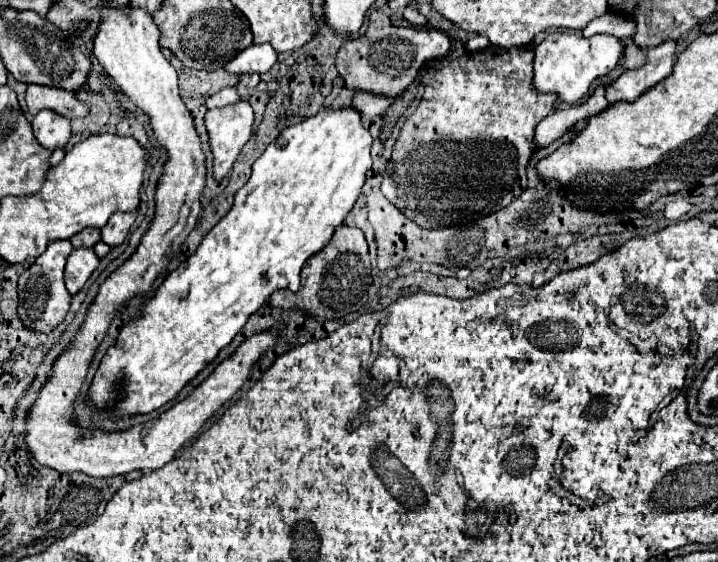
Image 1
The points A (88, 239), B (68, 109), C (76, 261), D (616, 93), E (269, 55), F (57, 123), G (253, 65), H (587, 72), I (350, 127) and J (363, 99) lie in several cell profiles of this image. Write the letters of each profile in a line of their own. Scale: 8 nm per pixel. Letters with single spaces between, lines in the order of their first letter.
A
B
C
D
E G
F
H
I
J

